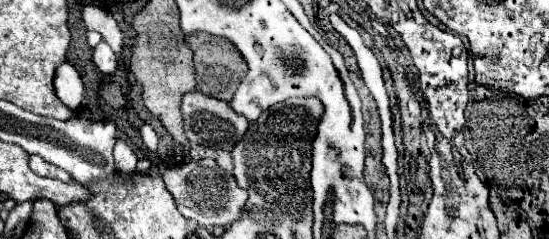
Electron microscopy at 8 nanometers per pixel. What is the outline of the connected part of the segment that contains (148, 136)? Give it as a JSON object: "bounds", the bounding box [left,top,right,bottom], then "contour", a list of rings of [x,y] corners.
{"bounds":[140,123,159,152],"contour":[[[146,123],[146,125],[142,125],[142,129],[140,129],[140,135],[142,135],[142,141],[146,143],[146,147],[148,147],[151,152],[156,152],[159,138],[157,133],[154,133],[154,129],[152,129],[148,123]]]}

